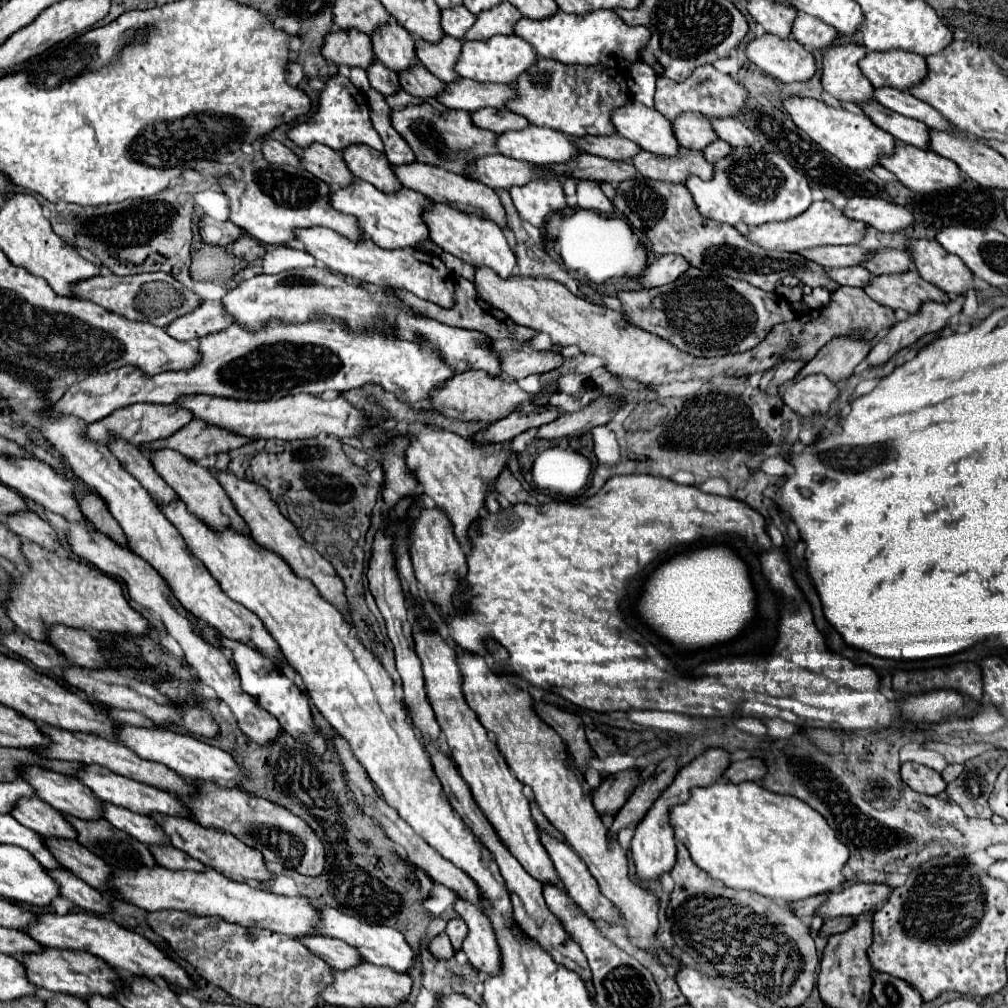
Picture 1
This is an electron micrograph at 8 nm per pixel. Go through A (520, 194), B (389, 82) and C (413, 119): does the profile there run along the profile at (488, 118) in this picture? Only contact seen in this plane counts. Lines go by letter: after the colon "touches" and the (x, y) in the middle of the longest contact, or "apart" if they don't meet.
A: apart
B: apart
C: touches (481, 126)

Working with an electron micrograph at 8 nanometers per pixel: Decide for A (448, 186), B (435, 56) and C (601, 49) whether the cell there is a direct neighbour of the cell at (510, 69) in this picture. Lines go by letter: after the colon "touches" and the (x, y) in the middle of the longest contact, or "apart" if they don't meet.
A: apart
B: touches (457, 61)
C: touches (527, 42)

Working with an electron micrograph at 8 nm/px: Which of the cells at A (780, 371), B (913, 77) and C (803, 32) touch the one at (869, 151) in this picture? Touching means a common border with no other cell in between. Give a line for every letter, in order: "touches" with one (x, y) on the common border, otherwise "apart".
A: apart
B: apart
C: apart

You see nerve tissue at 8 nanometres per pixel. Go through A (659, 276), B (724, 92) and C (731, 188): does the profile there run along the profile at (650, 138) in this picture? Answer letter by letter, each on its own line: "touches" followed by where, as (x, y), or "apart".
A: apart
B: touches (663, 115)
C: apart

